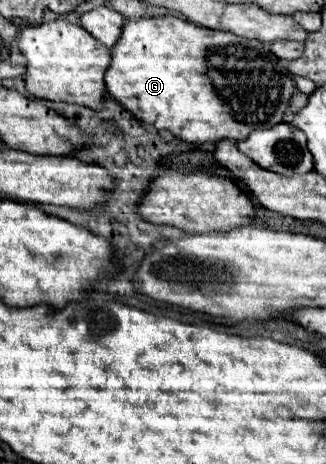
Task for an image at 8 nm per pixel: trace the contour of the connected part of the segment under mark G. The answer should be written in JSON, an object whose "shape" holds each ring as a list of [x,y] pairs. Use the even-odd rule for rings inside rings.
{"shape":[[[161,16],[161,18],[141,18],[141,20],[127,20],[123,26],[123,34],[119,38],[119,42],[113,48],[111,54],[111,66],[105,72],[105,84],[107,84],[107,92],[125,108],[129,110],[137,120],[141,120],[143,124],[151,124],[157,130],[169,130],[175,138],[191,142],[191,144],[203,144],[203,142],[219,142],[219,140],[245,140],[253,130],[265,130],[271,128],[279,122],[283,122],[289,104],[291,104],[291,96],[293,92],[297,92],[297,86],[293,86],[293,76],[287,70],[287,62],[283,62],[281,58],[277,58],[271,50],[269,44],[257,42],[257,40],[245,40],[239,36],[233,36],[231,32],[219,32],[219,30],[209,30],[197,24],[191,24],[187,20],[181,20],[177,16]]]}

